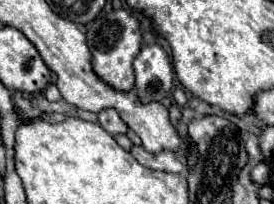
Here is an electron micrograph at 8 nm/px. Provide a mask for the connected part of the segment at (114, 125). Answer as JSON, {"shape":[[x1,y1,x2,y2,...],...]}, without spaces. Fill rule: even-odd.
{"shape":[[103,109,99,113,99,125,109,131,111,135,117,135,117,133,127,133,127,125,125,121,119,117,119,113,115,109]]}

